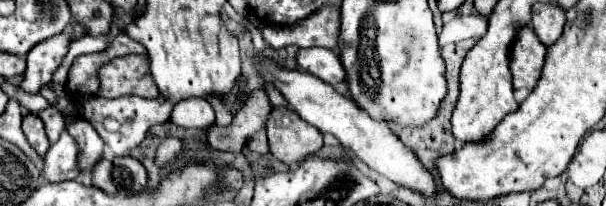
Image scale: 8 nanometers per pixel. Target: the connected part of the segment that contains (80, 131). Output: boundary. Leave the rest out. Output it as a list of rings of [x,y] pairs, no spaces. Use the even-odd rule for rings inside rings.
[[[82,117],[72,121],[72,125],[68,127],[68,133],[74,137],[74,141],[78,145],[78,169],[80,169],[80,173],[92,171],[92,167],[102,157],[104,141],[96,133],[96,129],[90,125],[90,121],[86,121]]]

